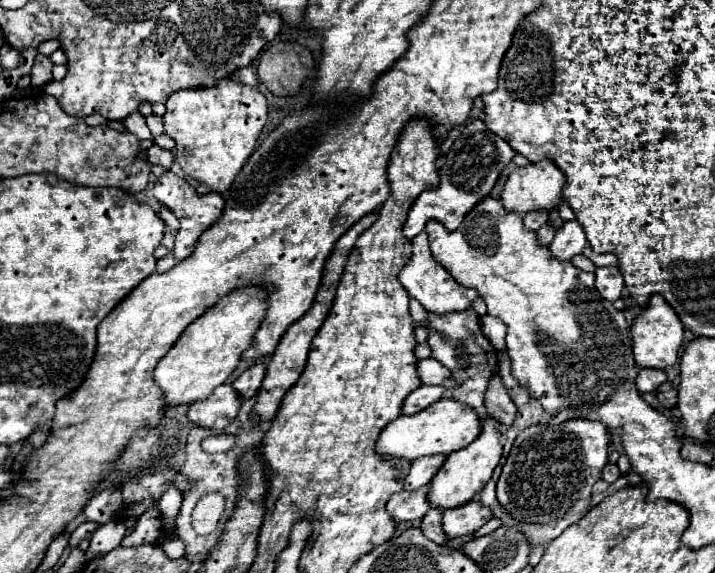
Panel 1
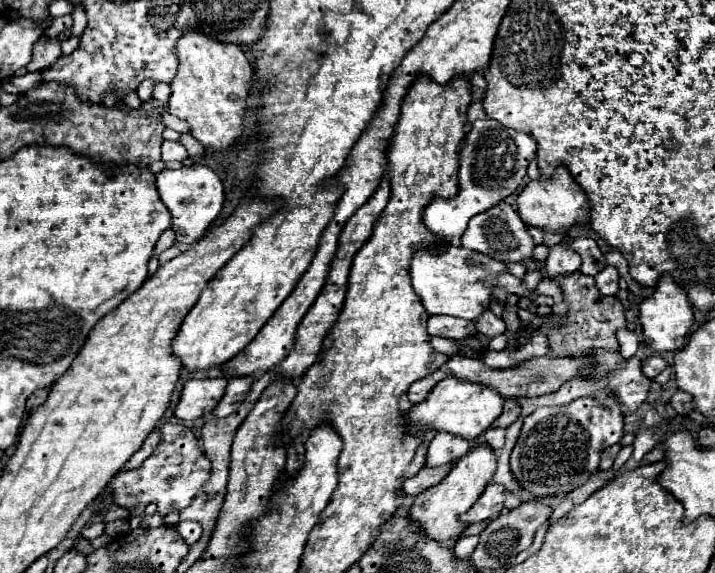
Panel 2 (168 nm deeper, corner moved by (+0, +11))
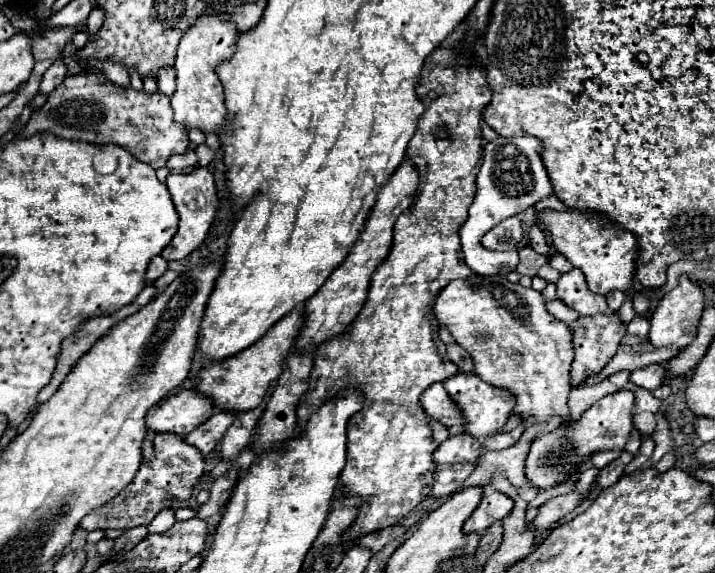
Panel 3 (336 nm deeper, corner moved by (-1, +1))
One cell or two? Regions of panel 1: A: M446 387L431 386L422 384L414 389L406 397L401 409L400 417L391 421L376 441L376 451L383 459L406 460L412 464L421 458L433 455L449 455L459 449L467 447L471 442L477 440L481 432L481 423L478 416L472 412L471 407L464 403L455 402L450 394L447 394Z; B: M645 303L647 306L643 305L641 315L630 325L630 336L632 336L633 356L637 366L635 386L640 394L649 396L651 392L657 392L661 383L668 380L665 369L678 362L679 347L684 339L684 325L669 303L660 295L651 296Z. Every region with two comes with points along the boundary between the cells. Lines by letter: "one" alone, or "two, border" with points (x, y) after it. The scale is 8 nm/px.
A: two, border (447, 394), (419, 412), (414, 412), (410, 415), (400, 415)
B: two, border (637, 369), (647, 367), (664, 370)

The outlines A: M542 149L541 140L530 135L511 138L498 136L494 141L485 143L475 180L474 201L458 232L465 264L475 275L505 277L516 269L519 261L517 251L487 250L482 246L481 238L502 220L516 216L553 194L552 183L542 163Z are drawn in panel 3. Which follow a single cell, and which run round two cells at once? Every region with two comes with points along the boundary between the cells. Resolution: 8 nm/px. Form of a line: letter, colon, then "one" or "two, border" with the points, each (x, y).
A: one

